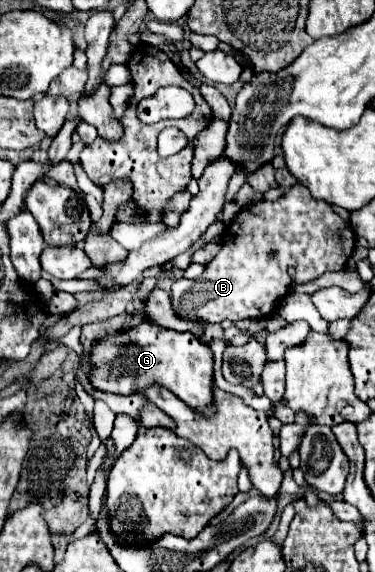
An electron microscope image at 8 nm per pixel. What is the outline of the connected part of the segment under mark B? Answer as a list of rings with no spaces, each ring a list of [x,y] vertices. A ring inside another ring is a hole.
[[[301,183],[293,185],[289,193],[277,201],[259,201],[247,205],[239,211],[233,223],[221,235],[221,251],[215,255],[211,263],[207,263],[205,273],[197,281],[179,279],[171,287],[171,305],[173,311],[187,321],[193,323],[221,323],[225,319],[263,319],[275,313],[275,307],[281,297],[289,293],[293,283],[307,283],[321,277],[325,271],[341,271],[345,269],[349,257],[353,255],[355,233],[347,221],[343,221],[333,209],[321,201],[311,197],[309,189]],[[269,251],[275,251],[275,257],[269,257]]]

